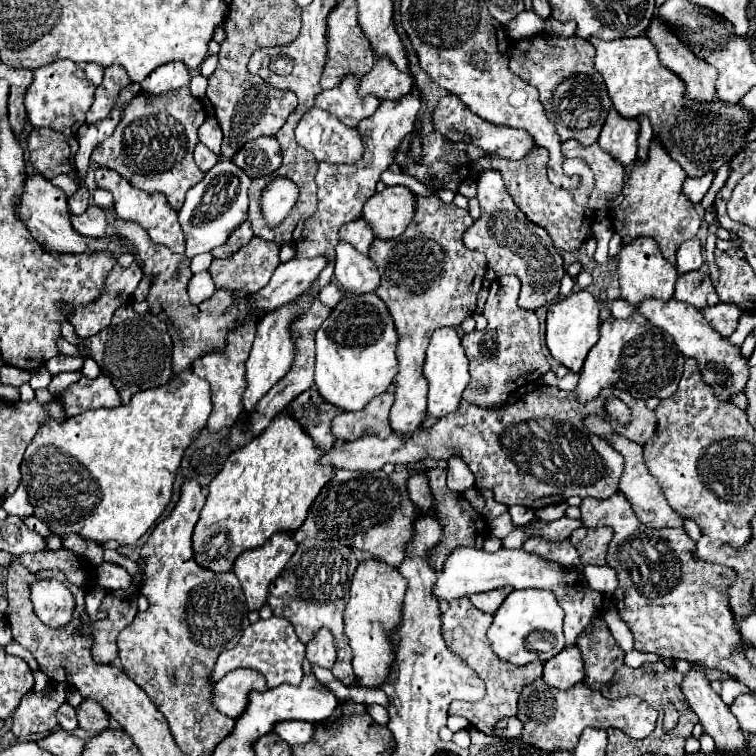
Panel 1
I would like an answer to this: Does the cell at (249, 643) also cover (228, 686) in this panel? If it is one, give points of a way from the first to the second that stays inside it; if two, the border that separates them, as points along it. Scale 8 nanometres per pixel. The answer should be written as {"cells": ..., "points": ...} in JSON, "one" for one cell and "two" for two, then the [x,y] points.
{"cells":"two","points":[[214,682],[220,681],[227,673],[229,673],[229,671],[234,671],[238,668],[247,668],[262,673],[265,676],[268,688]]}

